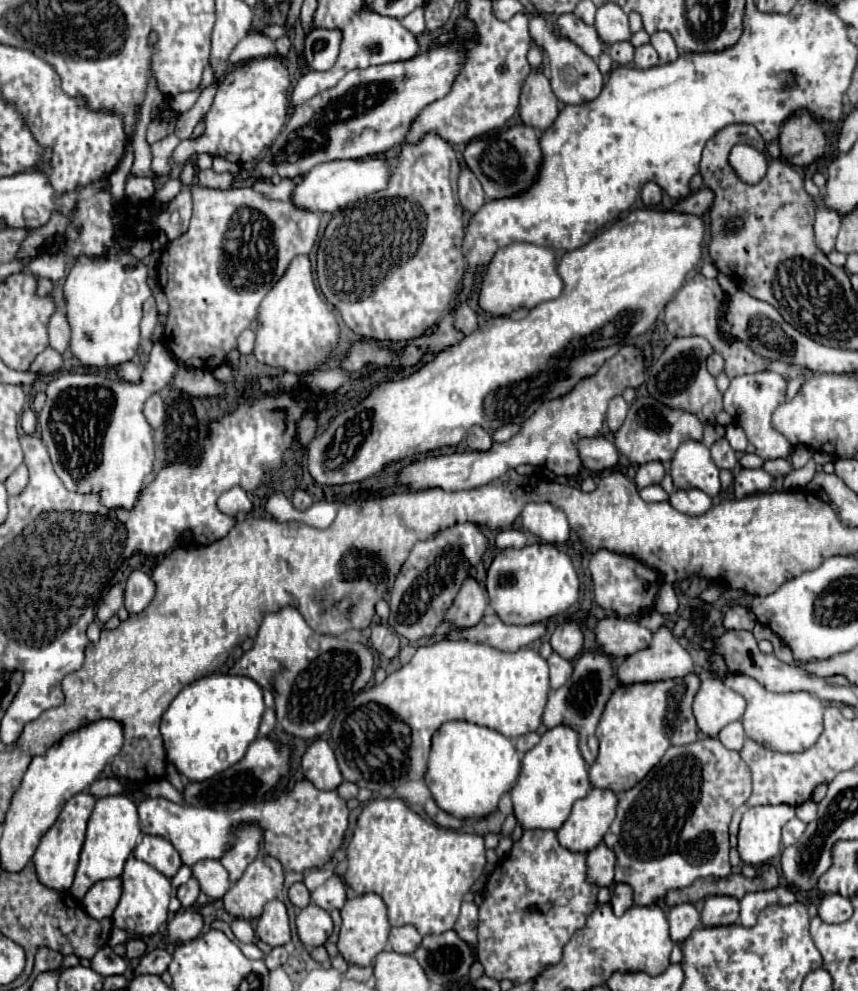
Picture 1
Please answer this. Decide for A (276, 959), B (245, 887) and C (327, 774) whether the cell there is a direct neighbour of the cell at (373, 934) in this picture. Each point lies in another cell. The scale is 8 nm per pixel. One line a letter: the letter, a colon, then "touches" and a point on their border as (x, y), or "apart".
A: apart
B: apart
C: apart

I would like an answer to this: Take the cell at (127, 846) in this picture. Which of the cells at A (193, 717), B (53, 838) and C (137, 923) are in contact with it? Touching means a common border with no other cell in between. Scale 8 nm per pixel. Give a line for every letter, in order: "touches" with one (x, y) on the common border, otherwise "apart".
A: apart
B: touches (82, 845)
C: touches (123, 865)

